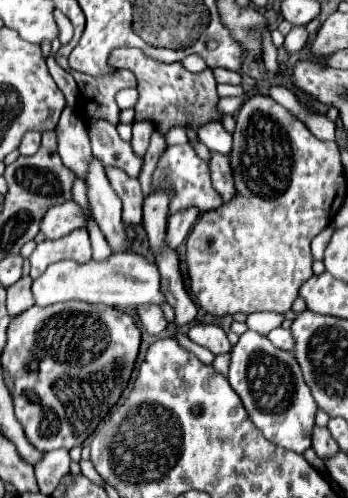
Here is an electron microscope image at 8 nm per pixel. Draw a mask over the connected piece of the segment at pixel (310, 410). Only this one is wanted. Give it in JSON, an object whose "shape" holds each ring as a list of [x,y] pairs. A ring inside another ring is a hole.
{"shape":[[[246,330],[238,344],[232,348],[232,354],[230,354],[230,374],[228,374],[228,382],[230,386],[238,392],[238,396],[242,398],[244,402],[244,408],[248,410],[252,422],[256,424],[256,428],[272,440],[272,444],[276,446],[282,446],[286,450],[292,450],[292,452],[298,452],[302,454],[306,448],[310,448],[312,444],[312,428],[314,428],[314,416],[316,416],[316,402],[312,400],[312,394],[302,378],[302,370],[294,358],[292,352],[286,352],[286,350],[280,350],[276,346],[272,346],[272,342],[258,334],[258,332],[252,332],[252,330]]]}

